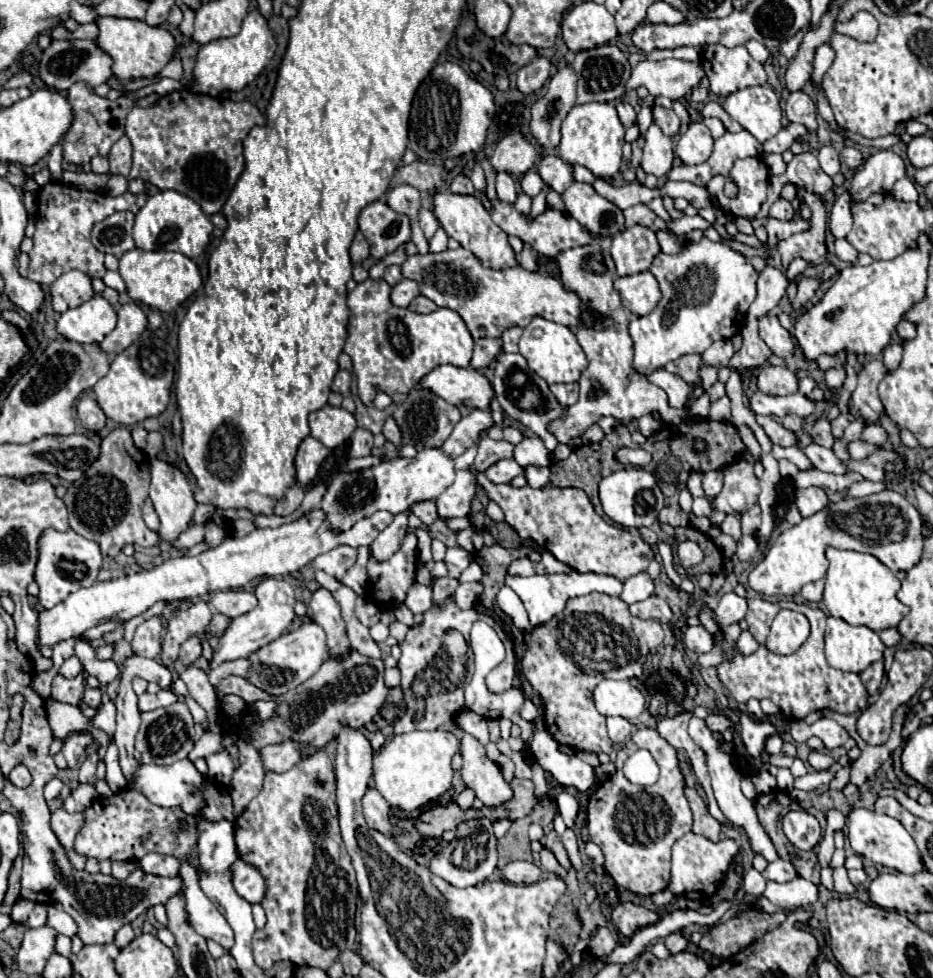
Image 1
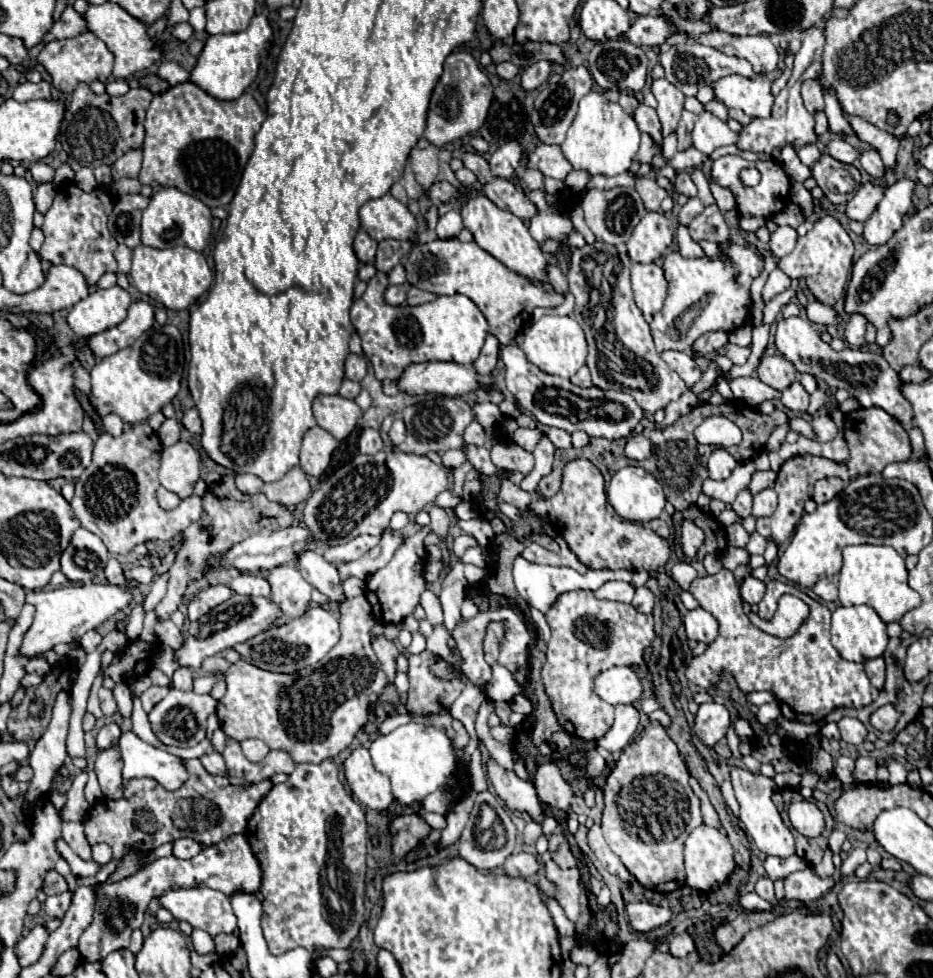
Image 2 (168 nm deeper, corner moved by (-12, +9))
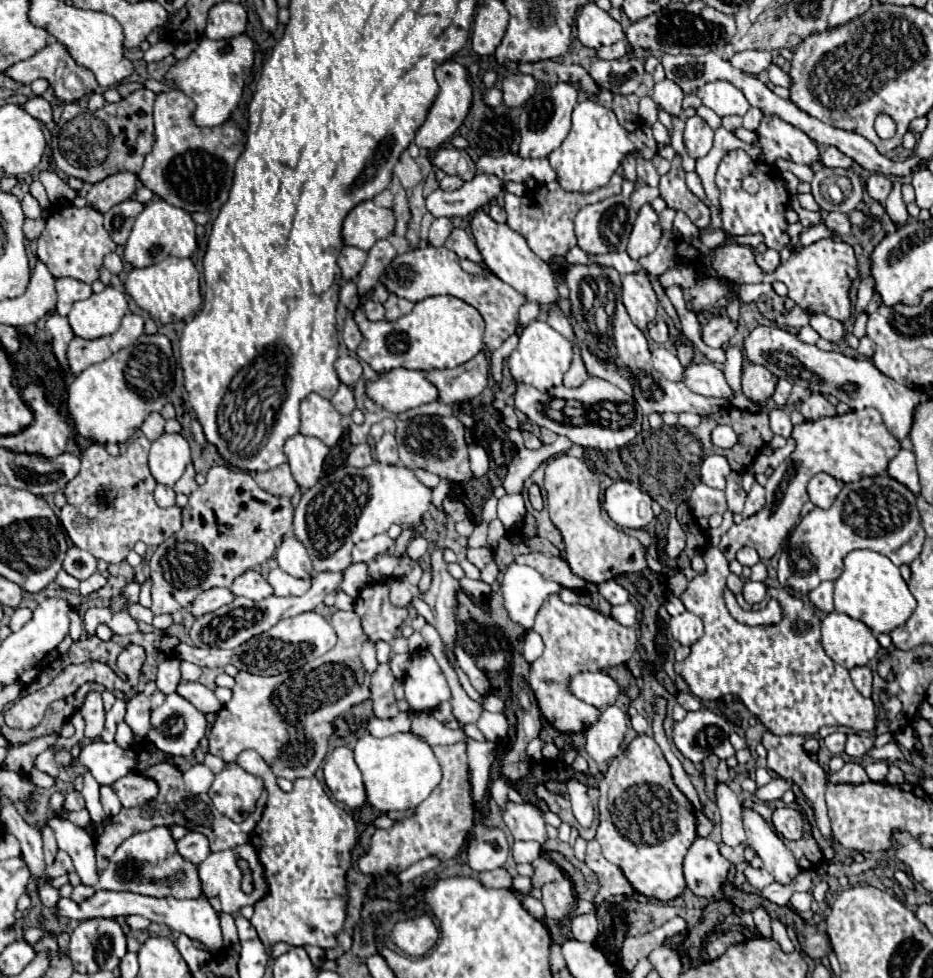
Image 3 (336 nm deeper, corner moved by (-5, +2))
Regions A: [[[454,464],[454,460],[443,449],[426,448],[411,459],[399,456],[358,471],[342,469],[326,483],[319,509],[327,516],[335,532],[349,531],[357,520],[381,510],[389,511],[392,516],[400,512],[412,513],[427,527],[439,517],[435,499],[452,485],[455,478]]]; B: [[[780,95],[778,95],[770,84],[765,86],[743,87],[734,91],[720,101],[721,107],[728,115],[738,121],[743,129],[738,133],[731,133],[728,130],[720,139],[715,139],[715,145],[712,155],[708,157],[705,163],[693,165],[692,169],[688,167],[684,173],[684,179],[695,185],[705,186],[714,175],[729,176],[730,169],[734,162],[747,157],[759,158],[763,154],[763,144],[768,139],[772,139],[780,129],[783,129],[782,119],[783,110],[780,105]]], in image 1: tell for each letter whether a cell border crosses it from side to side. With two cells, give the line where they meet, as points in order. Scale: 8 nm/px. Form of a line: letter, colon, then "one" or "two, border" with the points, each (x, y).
A: two, border (434, 501), (421, 500), (416, 502), (410, 508), (410, 512)
B: two, border (743, 129), (753, 136), (763, 143)

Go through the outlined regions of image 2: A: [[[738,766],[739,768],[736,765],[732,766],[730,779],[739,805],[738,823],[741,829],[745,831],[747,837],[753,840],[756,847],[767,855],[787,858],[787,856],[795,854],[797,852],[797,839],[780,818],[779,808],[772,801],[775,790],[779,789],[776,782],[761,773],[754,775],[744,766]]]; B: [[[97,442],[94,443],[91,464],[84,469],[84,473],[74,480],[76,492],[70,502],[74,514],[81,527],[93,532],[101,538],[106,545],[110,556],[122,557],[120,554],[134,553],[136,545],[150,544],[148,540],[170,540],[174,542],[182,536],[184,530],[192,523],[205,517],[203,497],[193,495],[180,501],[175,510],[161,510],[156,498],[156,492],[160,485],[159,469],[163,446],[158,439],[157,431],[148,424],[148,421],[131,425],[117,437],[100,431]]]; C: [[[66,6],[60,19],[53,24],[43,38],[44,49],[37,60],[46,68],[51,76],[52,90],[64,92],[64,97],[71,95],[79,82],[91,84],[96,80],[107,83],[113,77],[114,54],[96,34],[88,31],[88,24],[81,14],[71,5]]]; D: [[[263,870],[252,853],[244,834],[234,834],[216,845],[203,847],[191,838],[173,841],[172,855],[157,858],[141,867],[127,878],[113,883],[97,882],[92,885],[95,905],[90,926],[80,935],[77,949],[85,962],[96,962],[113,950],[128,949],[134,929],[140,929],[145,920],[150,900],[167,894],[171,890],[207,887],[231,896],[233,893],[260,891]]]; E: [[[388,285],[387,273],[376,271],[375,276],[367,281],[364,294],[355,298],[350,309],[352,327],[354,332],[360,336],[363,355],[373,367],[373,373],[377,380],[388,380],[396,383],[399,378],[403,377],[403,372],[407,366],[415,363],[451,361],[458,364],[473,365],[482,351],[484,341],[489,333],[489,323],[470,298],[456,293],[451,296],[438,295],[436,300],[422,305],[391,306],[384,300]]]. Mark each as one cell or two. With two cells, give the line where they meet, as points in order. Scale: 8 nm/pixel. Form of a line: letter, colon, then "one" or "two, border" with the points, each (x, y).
A: one
B: one
C: two, border (87, 31), (82, 31), (73, 37), (51, 39), (45, 43)
D: two, border (203, 847), (196, 855), (188, 859), (181, 859), (172, 855)
E: one

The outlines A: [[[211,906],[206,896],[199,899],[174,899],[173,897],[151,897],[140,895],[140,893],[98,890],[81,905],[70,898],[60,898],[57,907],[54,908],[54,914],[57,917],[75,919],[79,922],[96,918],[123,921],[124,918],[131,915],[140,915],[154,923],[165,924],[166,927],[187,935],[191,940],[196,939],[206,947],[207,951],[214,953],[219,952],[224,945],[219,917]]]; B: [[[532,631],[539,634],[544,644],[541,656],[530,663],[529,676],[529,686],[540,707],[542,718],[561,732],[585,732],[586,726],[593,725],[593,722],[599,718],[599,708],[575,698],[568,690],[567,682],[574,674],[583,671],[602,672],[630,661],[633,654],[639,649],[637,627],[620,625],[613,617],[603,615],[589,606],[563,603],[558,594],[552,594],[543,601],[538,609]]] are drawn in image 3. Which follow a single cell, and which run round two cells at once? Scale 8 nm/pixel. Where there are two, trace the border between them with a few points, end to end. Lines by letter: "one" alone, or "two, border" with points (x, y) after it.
A: one
B: one

